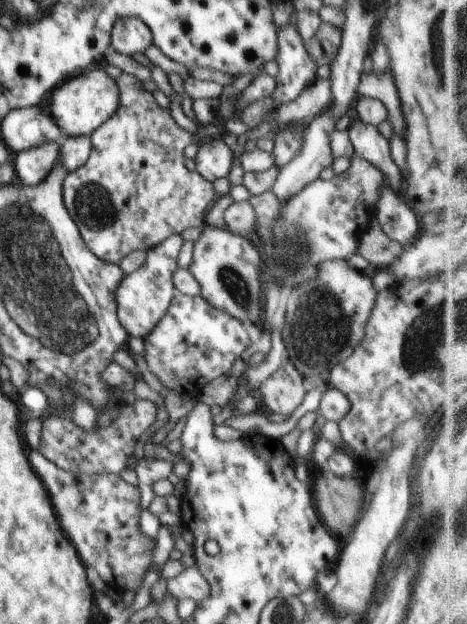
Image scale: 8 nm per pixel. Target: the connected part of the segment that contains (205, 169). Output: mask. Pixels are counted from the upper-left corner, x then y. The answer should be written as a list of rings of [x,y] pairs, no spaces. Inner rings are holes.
[[[212,139],[200,145],[195,157],[196,171],[209,182],[228,177],[233,165],[233,151],[223,139]]]

